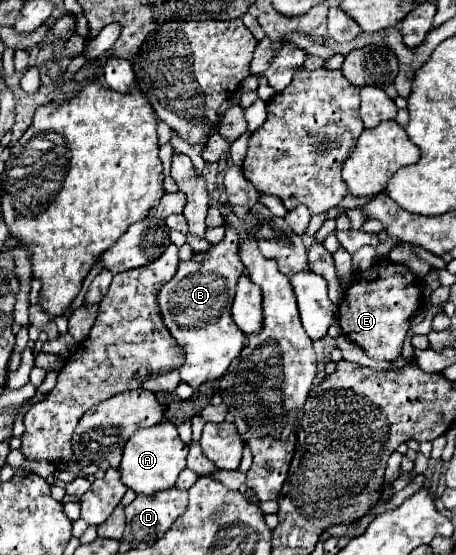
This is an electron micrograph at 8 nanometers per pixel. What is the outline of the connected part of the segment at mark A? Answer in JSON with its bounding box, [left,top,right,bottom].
[119,421,189,495]

